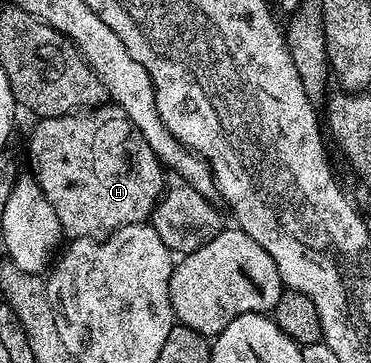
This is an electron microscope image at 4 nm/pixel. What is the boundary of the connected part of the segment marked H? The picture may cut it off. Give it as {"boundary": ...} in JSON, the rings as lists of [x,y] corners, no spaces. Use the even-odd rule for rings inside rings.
{"boundary":[[[101,105],[95,108],[95,110],[89,109],[83,113],[40,119],[37,124],[37,127],[32,131],[32,163],[36,166],[34,178],[40,184],[46,201],[50,201],[50,205],[54,205],[54,213],[58,213],[60,230],[65,236],[72,239],[106,239],[118,229],[122,229],[131,223],[143,223],[151,216],[153,209],[155,209],[157,203],[160,201],[160,196],[166,190],[166,178],[164,179],[165,168],[162,166],[161,159],[154,153],[154,149],[150,149],[150,145],[146,141],[144,134],[128,120],[126,113],[121,107]]]}

